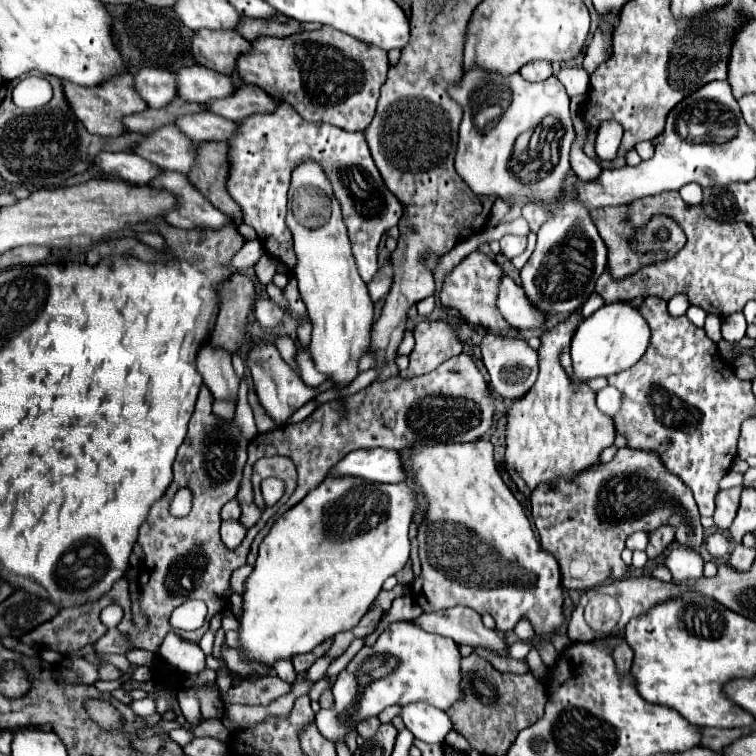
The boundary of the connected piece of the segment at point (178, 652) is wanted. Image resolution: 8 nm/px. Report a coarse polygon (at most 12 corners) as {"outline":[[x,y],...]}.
{"outline":[[174,632],[158,654],[182,674],[206,668],[204,652]]}

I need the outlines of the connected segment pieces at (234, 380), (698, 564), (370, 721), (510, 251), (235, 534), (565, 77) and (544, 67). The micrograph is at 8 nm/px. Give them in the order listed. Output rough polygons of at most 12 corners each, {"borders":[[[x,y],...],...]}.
{"borders":[[[206,340],[196,368],[216,400],[238,394],[226,350]],[[676,546],[666,568],[674,582],[702,578],[702,556]],[[376,716],[358,722],[356,730],[364,740],[380,726]],[[506,235],[500,241],[501,253],[518,256],[527,238]],[[222,520],[222,542],[234,550],[246,536],[238,520]],[[582,66],[562,68],[558,80],[568,96],[588,90],[588,74]],[[546,60],[530,62],[520,68],[520,76],[530,82],[552,76]]]}

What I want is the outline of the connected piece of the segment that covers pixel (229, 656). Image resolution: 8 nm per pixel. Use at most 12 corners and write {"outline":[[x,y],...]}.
{"outline":[[238,650],[222,652],[226,666],[238,676],[272,674],[270,666],[246,666]]}

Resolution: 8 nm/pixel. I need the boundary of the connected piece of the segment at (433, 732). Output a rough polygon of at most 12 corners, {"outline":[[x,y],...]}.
{"outline":[[426,702],[402,706],[414,738],[442,744],[450,730],[444,710]]}

